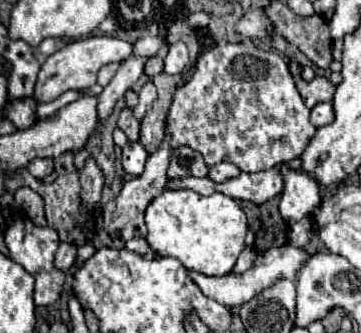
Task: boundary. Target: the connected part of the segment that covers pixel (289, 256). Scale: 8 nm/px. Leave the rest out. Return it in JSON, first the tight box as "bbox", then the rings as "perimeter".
{"bbox":[190,244,310,308],"perimeter":[[[284,244],[284,246],[270,248],[270,250],[262,252],[262,254],[258,254],[252,268],[242,272],[242,274],[226,274],[226,276],[220,276],[220,278],[212,278],[212,276],[204,276],[204,274],[198,274],[198,272],[190,272],[190,278],[200,286],[204,296],[208,296],[208,298],[212,298],[212,300],[216,300],[216,302],[220,302],[220,304],[224,304],[228,308],[234,308],[234,306],[242,306],[246,302],[250,302],[256,294],[270,288],[276,280],[282,280],[282,278],[296,280],[296,274],[304,266],[308,256],[310,254],[304,248]]]}

